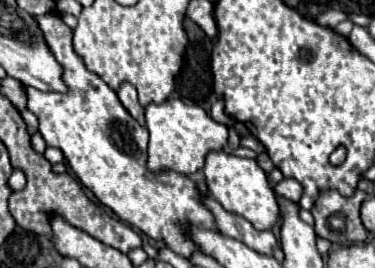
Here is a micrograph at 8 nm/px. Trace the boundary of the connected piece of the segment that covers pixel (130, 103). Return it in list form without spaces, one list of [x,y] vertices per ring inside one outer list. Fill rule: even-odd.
[[[123,82],[117,90],[117,96],[121,100],[121,104],[129,110],[129,114],[139,122],[139,124],[145,124],[145,116],[143,116],[143,106],[139,104],[137,100],[137,90],[133,84],[129,82]]]

